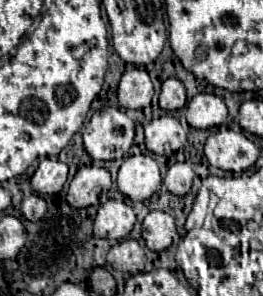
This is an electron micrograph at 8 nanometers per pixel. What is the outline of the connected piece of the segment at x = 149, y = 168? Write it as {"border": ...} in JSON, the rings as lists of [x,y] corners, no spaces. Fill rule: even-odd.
{"border":[[[130,156],[120,166],[118,188],[130,200],[148,200],[160,188],[160,184],[160,168],[152,156]]]}

